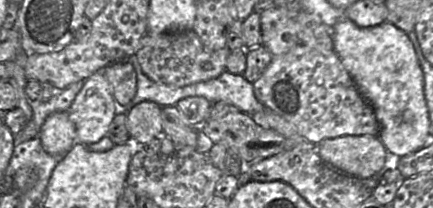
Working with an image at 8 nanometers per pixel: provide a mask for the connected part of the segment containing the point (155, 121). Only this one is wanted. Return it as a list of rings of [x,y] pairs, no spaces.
[[[143,101],[126,114],[126,126],[130,138],[142,144],[150,142],[155,137],[162,139],[162,107],[152,101]]]

